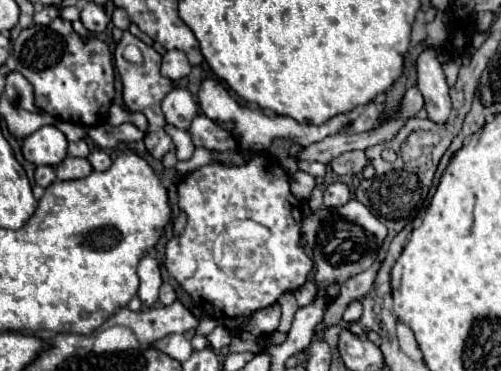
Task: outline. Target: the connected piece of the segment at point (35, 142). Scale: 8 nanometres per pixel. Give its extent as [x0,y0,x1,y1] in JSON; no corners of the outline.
[21,125,67,165]

